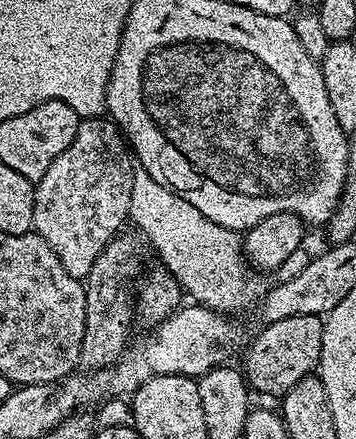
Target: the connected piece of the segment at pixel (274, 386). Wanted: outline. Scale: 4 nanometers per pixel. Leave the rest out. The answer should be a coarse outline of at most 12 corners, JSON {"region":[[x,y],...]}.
{"region":[[320,316],[264,325],[245,352],[254,393],[281,398],[321,363]]}

